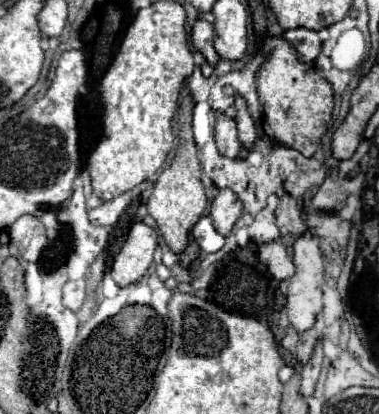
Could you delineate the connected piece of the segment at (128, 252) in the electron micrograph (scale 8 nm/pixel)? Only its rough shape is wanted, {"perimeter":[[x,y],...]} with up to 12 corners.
{"perimeter":[[142,221],[130,227],[114,257],[112,279],[136,283],[152,265],[158,233]]}

